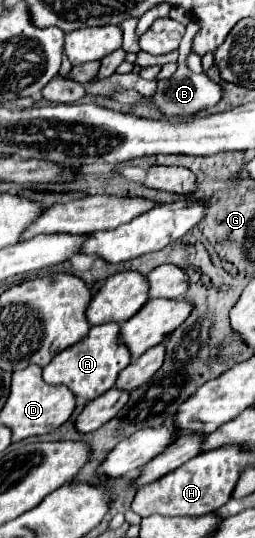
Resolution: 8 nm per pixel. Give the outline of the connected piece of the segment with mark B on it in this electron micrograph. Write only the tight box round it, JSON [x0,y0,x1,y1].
[154,33,224,117]

